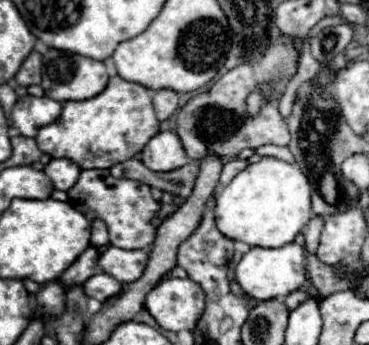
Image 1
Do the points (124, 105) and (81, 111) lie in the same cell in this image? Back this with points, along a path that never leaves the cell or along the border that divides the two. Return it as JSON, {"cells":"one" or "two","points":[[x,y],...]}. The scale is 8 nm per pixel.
{"cells":"one","points":[[96,105]]}

